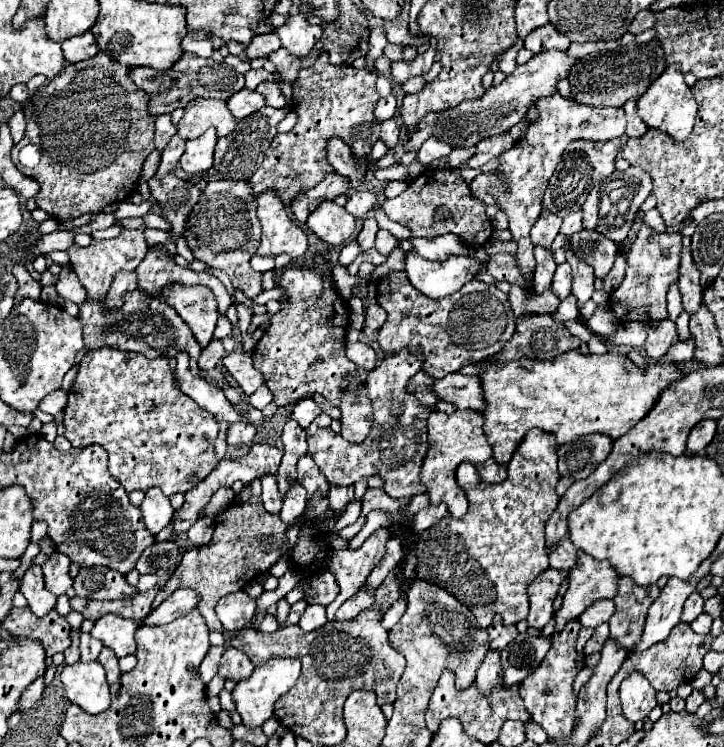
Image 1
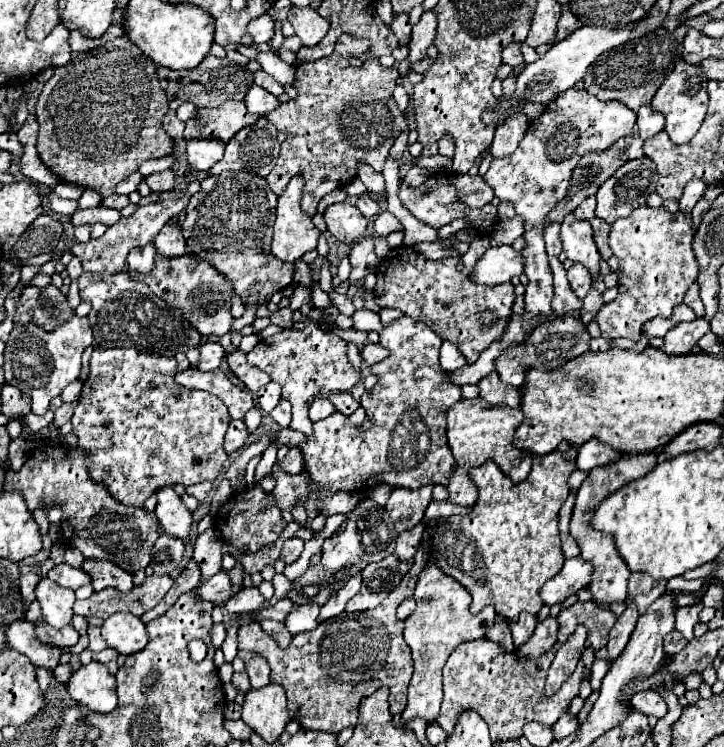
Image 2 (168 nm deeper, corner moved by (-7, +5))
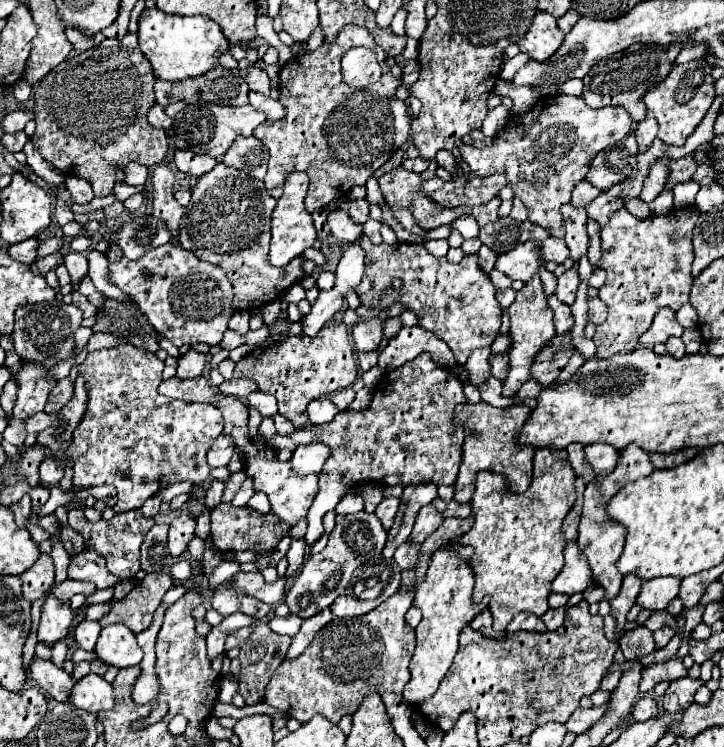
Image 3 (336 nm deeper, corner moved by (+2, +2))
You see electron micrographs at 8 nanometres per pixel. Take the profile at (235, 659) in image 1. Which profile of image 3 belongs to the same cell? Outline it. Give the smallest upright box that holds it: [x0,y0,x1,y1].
[239,623,291,705]

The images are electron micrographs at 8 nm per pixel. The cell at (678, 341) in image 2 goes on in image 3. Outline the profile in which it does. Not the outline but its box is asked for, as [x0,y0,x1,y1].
[665,337,685,359]

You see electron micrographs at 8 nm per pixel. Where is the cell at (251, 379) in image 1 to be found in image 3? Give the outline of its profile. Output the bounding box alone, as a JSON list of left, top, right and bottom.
[219,379,257,397]

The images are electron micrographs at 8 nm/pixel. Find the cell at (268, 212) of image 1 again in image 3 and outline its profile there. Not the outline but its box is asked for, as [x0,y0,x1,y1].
[269,173,317,267]

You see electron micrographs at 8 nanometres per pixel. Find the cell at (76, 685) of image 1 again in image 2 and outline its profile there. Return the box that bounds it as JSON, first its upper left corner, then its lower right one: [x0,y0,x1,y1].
[68,664,116,714]

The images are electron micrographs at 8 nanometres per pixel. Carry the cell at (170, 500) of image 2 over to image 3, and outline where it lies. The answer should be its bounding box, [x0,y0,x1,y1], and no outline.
[169,515,195,557]

